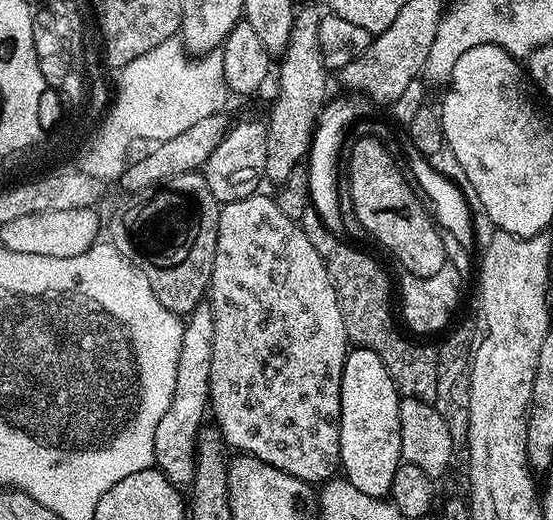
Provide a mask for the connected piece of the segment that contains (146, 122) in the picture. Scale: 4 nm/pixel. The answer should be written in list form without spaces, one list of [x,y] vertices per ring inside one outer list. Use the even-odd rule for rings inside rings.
[[[178,36],[153,47],[153,51],[145,51],[130,68],[121,71],[117,76],[117,88],[119,101],[112,104],[115,113],[110,113],[111,121],[103,125],[103,133],[86,146],[88,149],[81,163],[83,171],[108,183],[122,178],[129,164],[127,152],[133,139],[149,139],[156,143],[173,139],[173,135],[189,131],[193,123],[207,115],[224,112],[223,104],[229,98],[222,52],[212,51],[192,59]]]

